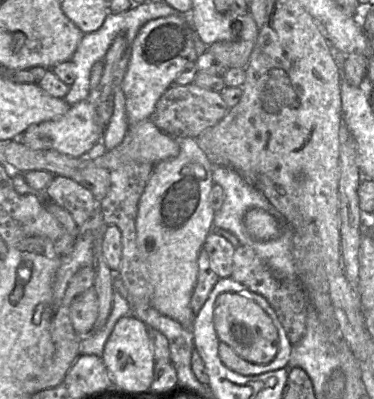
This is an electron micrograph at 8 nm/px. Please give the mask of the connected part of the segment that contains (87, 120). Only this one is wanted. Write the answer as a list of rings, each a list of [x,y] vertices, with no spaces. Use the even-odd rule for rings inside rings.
[[[80,101],[70,106],[63,116],[28,127],[19,137],[19,141],[33,150],[53,150],[70,157],[81,157],[95,144],[102,141],[104,128],[98,122],[93,105]]]

